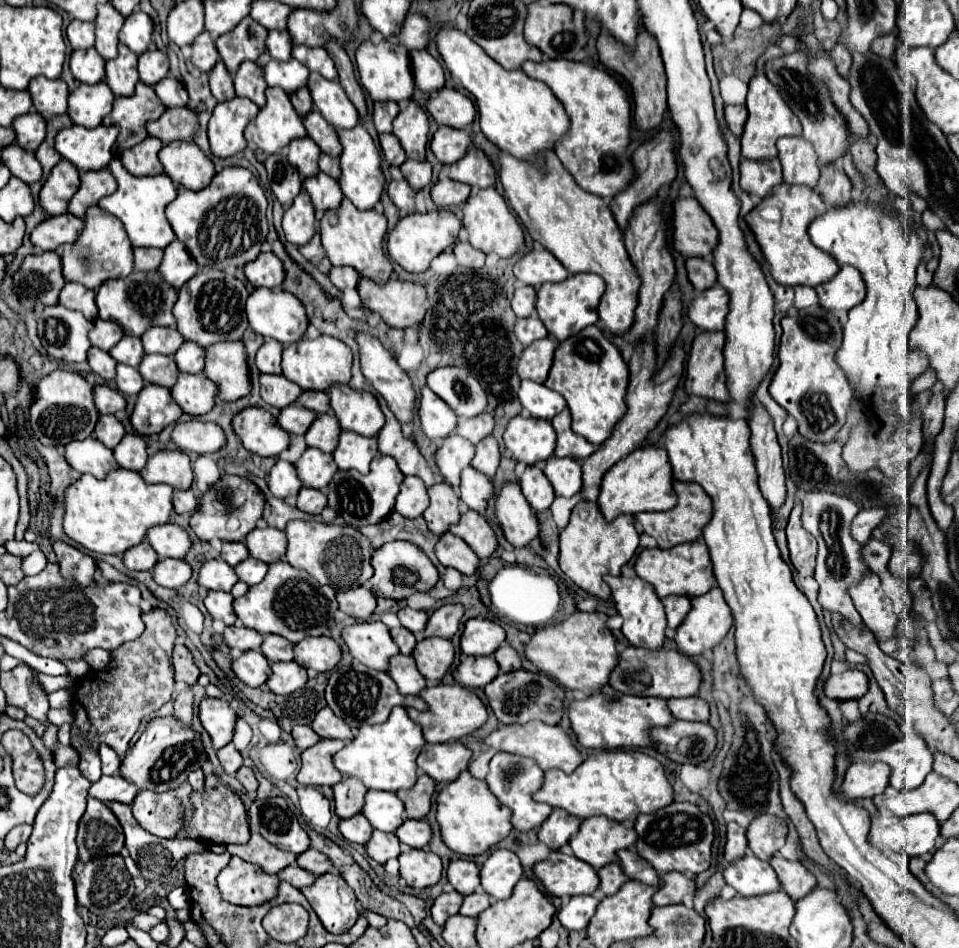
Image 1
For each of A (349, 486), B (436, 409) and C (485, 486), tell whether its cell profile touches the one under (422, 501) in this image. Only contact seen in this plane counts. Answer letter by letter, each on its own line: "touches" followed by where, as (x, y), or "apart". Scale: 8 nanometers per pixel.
A: touches (398, 493)
B: apart
C: apart

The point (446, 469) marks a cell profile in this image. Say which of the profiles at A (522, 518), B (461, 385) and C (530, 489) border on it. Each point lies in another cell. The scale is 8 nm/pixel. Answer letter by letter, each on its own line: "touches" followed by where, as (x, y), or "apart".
A: apart
B: apart
C: apart

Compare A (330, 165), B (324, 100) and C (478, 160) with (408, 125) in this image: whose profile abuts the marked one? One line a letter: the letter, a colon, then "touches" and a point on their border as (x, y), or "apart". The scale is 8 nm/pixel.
A: apart
B: apart
C: apart

